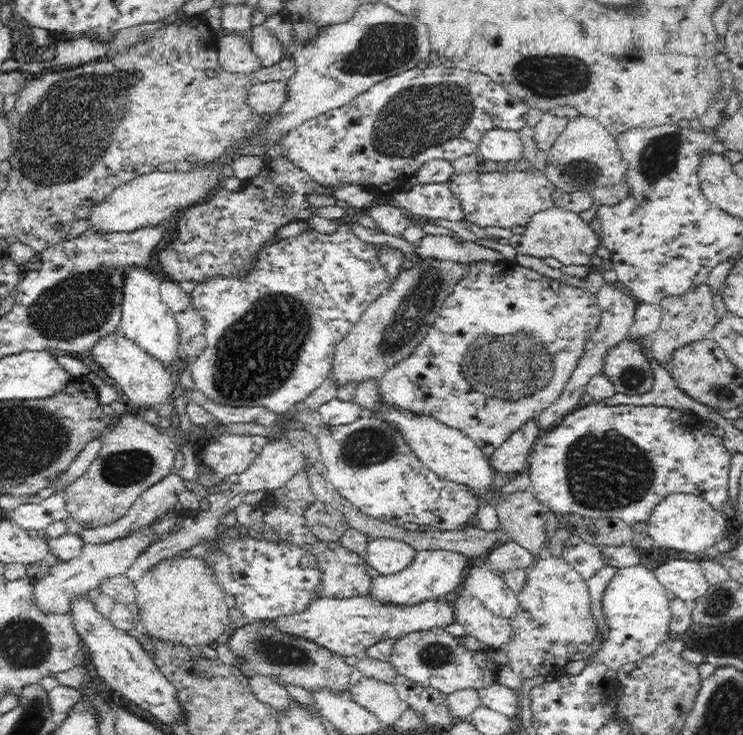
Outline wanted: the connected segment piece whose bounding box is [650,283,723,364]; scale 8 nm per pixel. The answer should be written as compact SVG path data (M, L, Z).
M708 283L692 286L680 294L666 294L664 298L660 298L659 305L662 309L662 318L650 349L656 360L664 364L670 358L672 350L692 341L708 338L711 330L723 318L714 306L714 290Z

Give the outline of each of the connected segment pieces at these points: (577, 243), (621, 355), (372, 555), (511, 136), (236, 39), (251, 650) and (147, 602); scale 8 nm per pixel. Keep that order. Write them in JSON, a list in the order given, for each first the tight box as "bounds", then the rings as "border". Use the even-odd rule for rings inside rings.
[{"bounds":[509,208,599,265],"border":[[[551,208],[536,212],[524,226],[522,234],[513,234],[509,239],[512,246],[516,248],[518,255],[528,255],[540,258],[556,258],[562,265],[592,265],[594,261],[591,255],[599,246],[598,232],[588,225],[578,213],[567,208]]]},{"bounds":[602,340,654,396],"border":[[[623,340],[608,351],[602,373],[614,383],[616,392],[621,395],[640,396],[650,392],[654,384],[654,375],[648,359],[640,351],[638,343],[628,340]]]},{"bounds":[365,538,417,574],"border":[[[393,538],[368,539],[365,560],[382,574],[400,572],[414,560],[417,550]]]},{"bounds":[478,129,525,164],"border":[[[494,129],[483,135],[478,155],[483,160],[506,164],[523,160],[525,152],[524,142],[518,132]]]},{"bounds":[218,33,261,73],"border":[[[230,33],[218,40],[220,66],[230,73],[252,73],[261,66],[260,59],[252,52],[250,43],[240,34]]]},{"bounds":[228,622,355,692],"border":[[[248,622],[244,626],[238,626],[228,642],[230,649],[244,659],[241,664],[242,675],[247,678],[256,674],[275,678],[282,685],[290,683],[304,687],[304,689],[316,689],[328,687],[332,691],[343,692],[349,684],[349,677],[355,670],[352,661],[341,655],[329,652],[309,642],[294,636],[287,636],[276,630],[259,630],[258,622]]]},{"bounds":[133,553,231,650],"border":[[[177,553],[174,558],[159,562],[155,567],[145,571],[135,583],[135,604],[133,610],[137,626],[148,639],[155,644],[170,644],[171,648],[187,650],[191,646],[215,646],[216,640],[224,634],[231,622],[229,608],[224,602],[225,594],[214,581],[212,571],[202,565],[196,557],[186,553]]]}]

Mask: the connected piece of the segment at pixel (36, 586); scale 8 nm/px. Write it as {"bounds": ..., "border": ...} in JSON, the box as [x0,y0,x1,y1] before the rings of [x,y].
{"bounds":[32,528,152,616],"border":[[[141,528],[133,535],[106,544],[84,544],[81,553],[72,560],[50,564],[50,571],[43,578],[32,580],[32,602],[45,616],[64,615],[69,610],[68,598],[74,594],[85,594],[92,588],[98,587],[100,582],[111,576],[126,574],[138,557],[140,548],[148,546],[152,540],[150,529]]]}

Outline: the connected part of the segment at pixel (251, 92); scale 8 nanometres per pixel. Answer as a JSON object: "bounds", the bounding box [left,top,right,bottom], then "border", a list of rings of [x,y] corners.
{"bounds":[244,81,286,117],"border":[[[284,81],[259,82],[250,85],[244,96],[244,103],[250,110],[263,117],[272,114],[280,108],[286,96]]]}

